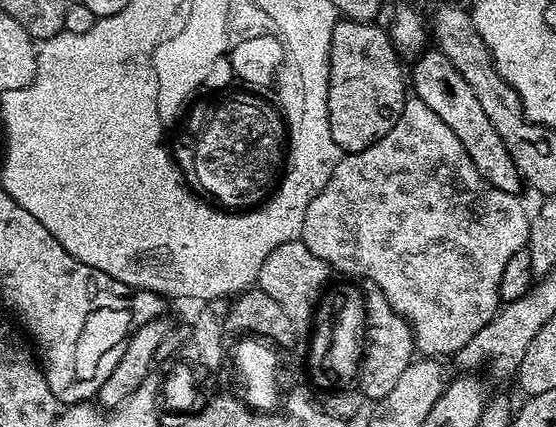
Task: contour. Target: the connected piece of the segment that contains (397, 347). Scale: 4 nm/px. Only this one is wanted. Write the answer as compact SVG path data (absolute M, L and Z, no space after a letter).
M365 280L362 292L366 314L366 340L364 355L360 359L358 389L369 402L375 403L382 401L386 395L390 395L390 391L398 384L402 371L410 367L416 353L416 341L412 337L412 326L409 325L406 318L398 315L398 311L394 311L394 307L390 307L378 283Z

